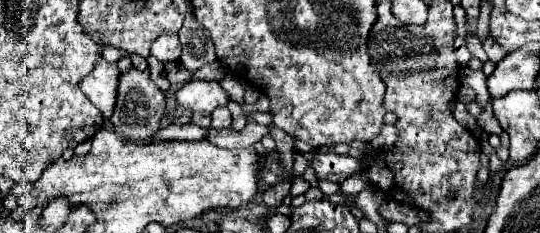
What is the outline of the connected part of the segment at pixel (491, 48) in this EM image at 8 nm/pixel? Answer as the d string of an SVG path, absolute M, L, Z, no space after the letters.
M489 37L485 43L483 43L483 49L485 49L485 53L487 53L487 57L489 57L489 61L493 61L493 63L499 63L507 53Z

